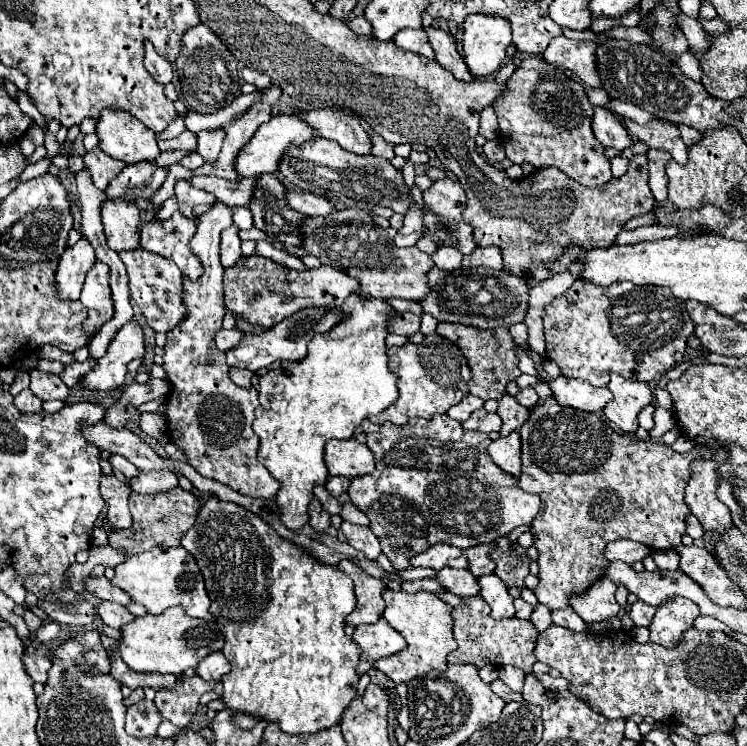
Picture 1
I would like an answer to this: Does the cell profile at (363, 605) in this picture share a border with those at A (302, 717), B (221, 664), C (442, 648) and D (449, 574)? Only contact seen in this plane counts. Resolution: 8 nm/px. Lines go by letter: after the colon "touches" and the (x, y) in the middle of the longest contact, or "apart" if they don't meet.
A: touches (353, 590)
B: apart
C: touches (384, 601)
D: apart

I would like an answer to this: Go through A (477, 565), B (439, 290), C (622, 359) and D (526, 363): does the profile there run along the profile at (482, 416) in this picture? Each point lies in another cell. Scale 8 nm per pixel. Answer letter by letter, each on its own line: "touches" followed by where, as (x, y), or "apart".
A: apart
B: apart
C: apart
D: apart

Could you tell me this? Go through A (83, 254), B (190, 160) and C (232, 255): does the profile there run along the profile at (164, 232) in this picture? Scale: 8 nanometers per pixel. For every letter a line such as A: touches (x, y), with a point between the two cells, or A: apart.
A: apart
B: apart
C: apart

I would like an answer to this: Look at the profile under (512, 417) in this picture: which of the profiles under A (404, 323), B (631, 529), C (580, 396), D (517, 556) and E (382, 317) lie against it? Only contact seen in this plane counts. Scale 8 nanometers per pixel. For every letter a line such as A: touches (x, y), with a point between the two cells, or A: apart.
A: apart
B: touches (526, 420)
C: apart
D: apart
E: apart

